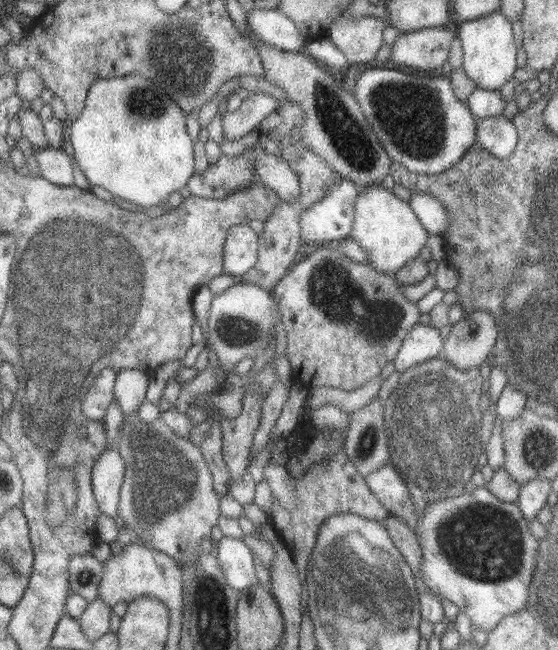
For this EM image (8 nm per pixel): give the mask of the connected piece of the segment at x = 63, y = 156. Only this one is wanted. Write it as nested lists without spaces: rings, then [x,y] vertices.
[[[47,146],[45,149],[33,149],[33,159],[40,178],[56,186],[73,186],[73,160],[60,148]]]

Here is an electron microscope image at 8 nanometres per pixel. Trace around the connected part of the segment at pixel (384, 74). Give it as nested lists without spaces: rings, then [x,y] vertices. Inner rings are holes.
[[[373,68],[359,74],[352,95],[387,156],[409,172],[436,175],[445,169],[449,170],[475,140],[476,119],[465,102],[453,94],[448,77],[440,75],[431,78],[412,71],[405,74],[397,69]]]

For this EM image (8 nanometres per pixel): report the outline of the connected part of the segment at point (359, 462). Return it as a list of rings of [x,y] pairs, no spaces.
[[[376,398],[348,417],[349,426],[343,432],[341,452],[355,471],[364,477],[389,462],[383,406]]]

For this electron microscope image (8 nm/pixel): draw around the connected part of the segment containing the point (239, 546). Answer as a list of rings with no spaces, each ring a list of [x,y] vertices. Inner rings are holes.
[[[221,537],[213,548],[227,586],[241,592],[257,584],[251,549],[241,539]]]

